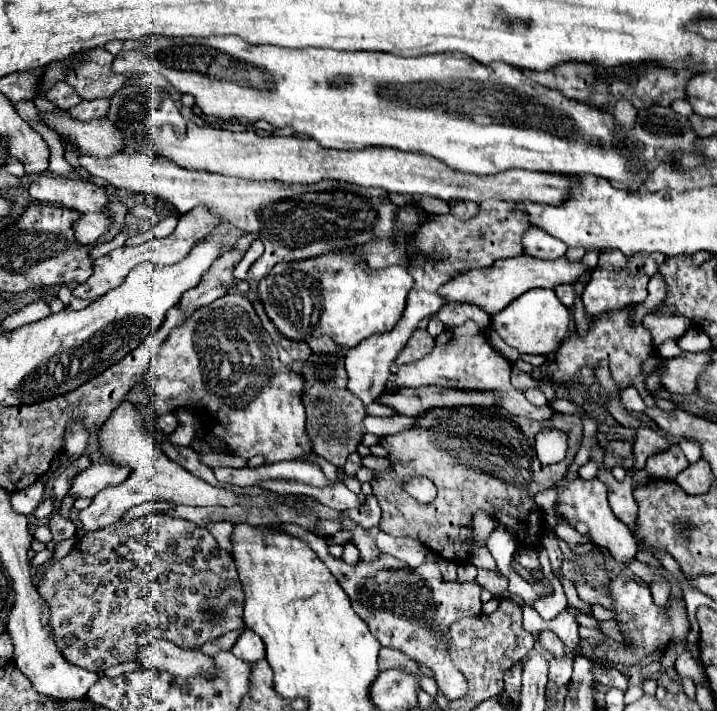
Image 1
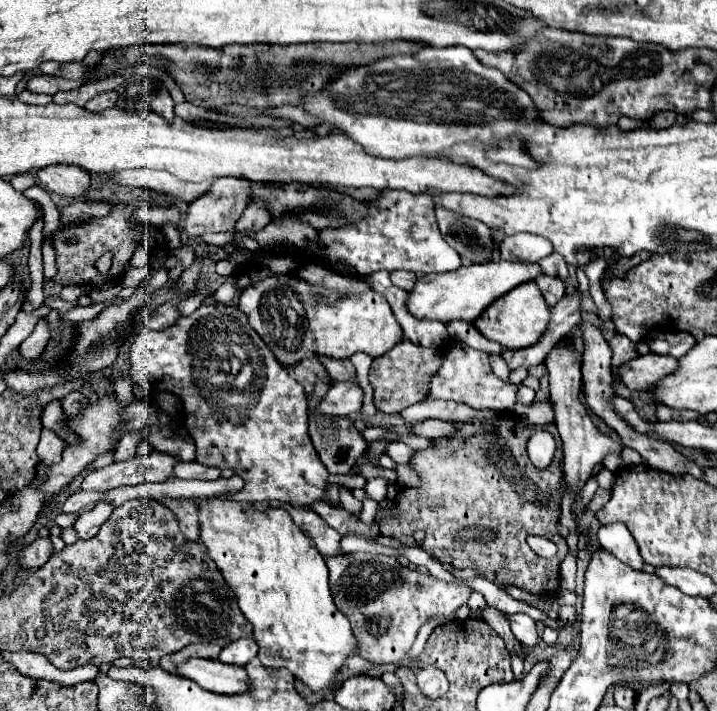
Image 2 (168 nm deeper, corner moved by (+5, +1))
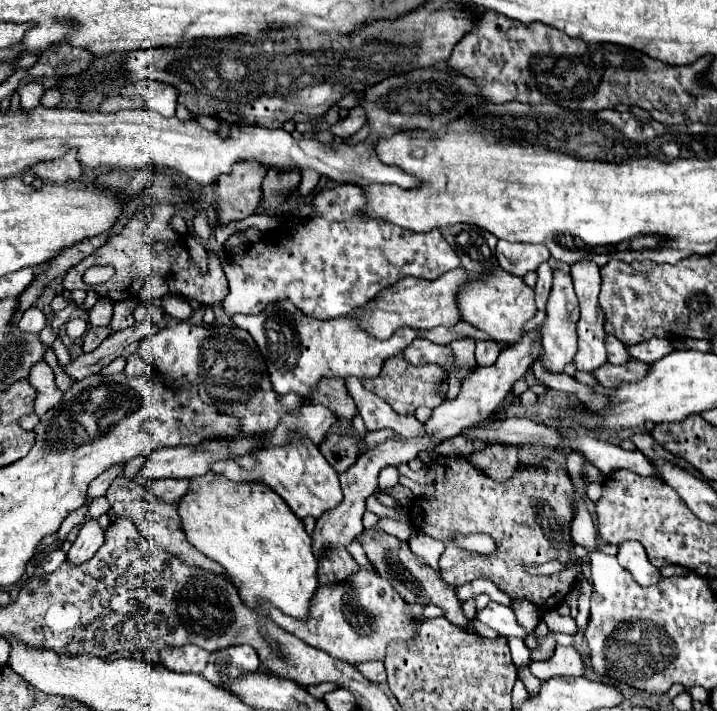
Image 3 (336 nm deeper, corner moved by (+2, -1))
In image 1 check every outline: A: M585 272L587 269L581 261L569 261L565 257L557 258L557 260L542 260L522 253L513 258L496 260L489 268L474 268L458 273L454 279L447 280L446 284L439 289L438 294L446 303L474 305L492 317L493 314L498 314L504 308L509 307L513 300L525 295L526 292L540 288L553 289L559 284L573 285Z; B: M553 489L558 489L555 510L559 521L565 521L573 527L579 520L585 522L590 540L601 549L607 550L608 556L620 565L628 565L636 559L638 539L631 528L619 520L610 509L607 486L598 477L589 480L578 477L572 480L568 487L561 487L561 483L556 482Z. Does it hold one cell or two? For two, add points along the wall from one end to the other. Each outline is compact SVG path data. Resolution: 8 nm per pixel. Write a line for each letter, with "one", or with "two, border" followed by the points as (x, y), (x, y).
A: one
B: one

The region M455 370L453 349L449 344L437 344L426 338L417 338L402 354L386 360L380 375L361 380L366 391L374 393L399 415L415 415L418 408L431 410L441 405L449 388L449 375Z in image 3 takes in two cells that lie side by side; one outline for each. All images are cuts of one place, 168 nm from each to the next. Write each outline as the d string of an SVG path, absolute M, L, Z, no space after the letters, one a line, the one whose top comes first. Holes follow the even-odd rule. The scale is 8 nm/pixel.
M417 338L404 349L402 356L410 365L437 365L446 379L455 370L453 349L449 344L437 344L426 338Z
M396 354L384 362L380 375L361 380L361 382L366 391L374 393L379 399L385 401L396 414L408 416L415 415L418 408L425 407L433 410L444 402L449 388L449 383L444 375L437 365L410 365L404 360L402 354Z

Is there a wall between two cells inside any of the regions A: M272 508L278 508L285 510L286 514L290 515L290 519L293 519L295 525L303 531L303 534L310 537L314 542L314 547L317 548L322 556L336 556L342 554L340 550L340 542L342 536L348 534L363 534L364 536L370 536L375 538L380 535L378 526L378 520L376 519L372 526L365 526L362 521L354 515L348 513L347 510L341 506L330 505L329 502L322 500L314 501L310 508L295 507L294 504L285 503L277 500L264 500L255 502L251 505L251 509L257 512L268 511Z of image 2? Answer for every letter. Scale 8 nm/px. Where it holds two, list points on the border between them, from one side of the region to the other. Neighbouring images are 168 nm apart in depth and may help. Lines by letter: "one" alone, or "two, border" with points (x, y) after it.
A: two, border (310, 507), (326, 521), (342, 535)

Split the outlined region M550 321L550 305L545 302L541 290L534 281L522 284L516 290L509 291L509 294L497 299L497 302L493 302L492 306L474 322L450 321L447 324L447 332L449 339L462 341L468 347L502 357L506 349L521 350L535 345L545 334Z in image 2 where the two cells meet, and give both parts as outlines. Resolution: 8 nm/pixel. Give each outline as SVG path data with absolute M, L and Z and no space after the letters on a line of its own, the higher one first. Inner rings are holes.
M536 281L527 282L509 291L504 297L493 302L488 310L474 321L475 327L490 341L499 343L504 350L521 350L539 342L551 321L550 305L545 302Z
M450 321L447 324L447 332L449 332L449 339L462 341L468 347L473 347L473 349L484 351L490 355L497 355L497 357L503 355L504 347L484 337L475 327L474 322Z

